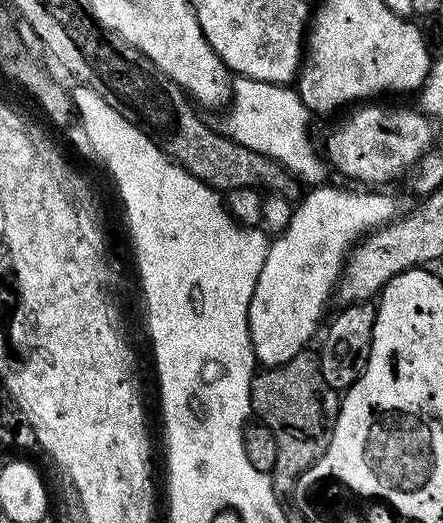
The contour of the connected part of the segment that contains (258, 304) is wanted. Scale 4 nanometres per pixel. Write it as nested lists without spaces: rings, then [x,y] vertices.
[[[322,185],[319,189],[312,190],[306,198],[303,196],[294,205],[294,214],[286,230],[270,241],[270,250],[264,259],[264,271],[260,271],[260,279],[252,291],[248,307],[250,342],[254,348],[255,362],[259,366],[283,365],[309,346],[306,344],[313,339],[318,324],[319,329],[323,324],[322,312],[330,297],[332,301],[347,253],[371,229],[388,225],[399,216],[398,201],[392,194],[382,193],[386,191],[362,192],[366,193],[357,193],[354,189],[337,189],[334,185]]]

